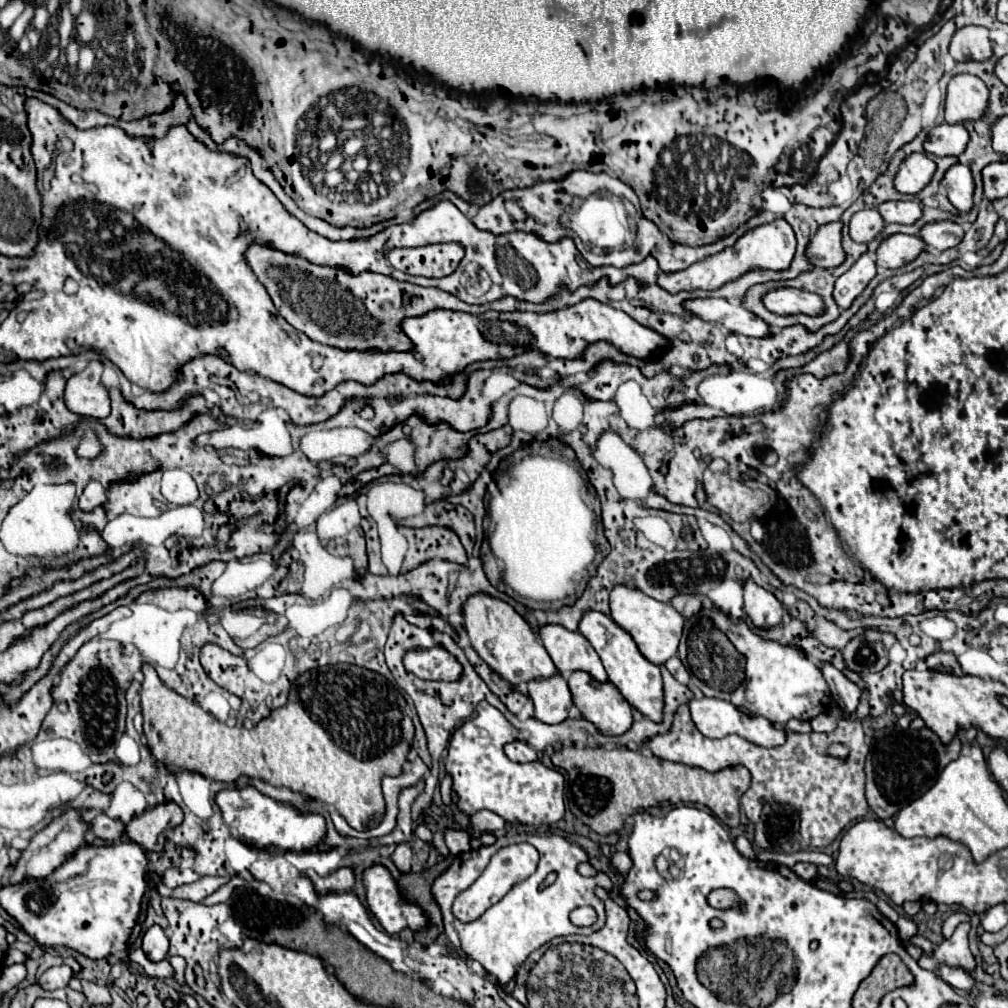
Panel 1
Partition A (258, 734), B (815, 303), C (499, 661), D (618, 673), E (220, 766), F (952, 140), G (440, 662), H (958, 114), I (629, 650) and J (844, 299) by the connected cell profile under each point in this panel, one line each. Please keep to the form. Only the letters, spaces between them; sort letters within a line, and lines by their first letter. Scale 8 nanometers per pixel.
A E
B
C
D I
F
G
H
J

